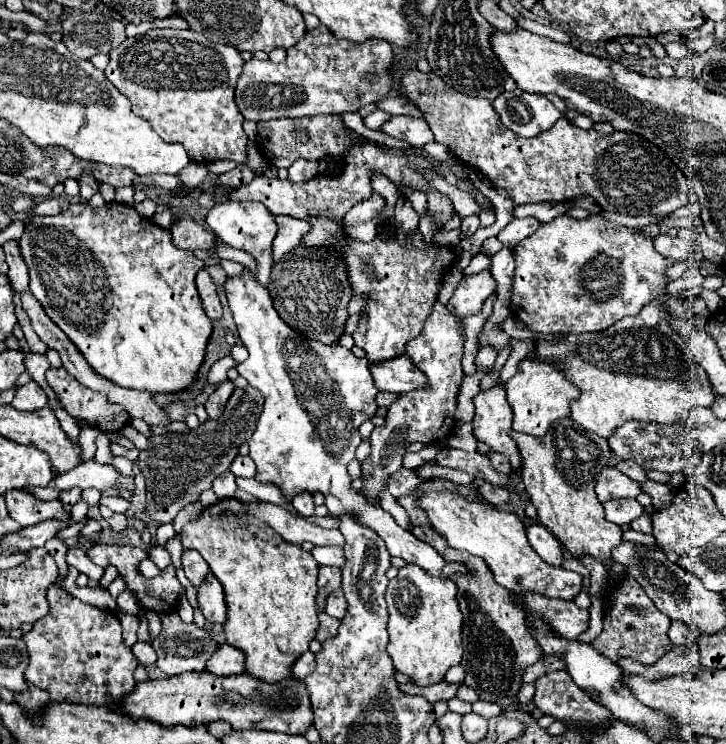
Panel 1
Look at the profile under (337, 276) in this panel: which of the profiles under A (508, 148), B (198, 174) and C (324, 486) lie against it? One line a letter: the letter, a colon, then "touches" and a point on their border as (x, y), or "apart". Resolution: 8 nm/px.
A: apart
B: apart
C: touches (291, 326)

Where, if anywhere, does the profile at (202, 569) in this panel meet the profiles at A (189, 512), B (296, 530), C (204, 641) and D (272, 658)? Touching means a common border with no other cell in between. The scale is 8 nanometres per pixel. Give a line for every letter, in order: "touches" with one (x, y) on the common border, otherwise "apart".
A: apart
B: apart
C: apart
D: touches (201, 557)

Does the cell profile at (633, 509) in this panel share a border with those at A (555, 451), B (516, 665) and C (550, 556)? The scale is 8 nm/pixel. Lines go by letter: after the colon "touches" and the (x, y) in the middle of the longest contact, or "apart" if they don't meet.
A: touches (606, 519)
B: apart
C: apart

